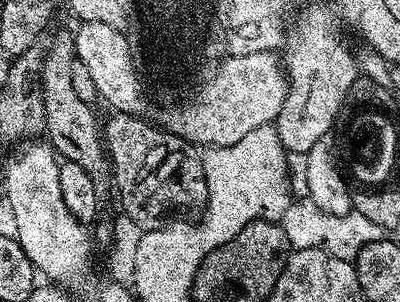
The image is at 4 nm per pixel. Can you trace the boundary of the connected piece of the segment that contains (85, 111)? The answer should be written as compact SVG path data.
M68 32L62 33L46 49L44 71L42 72L42 90L44 91L44 115L46 116L46 132L49 144L59 158L84 167L88 175L92 175L92 184L96 187L99 199L106 199L112 193L112 166L109 156L99 148L104 137L100 132L100 117L94 114L94 105L84 103L78 98L72 84L72 63L76 60L74 38Z

